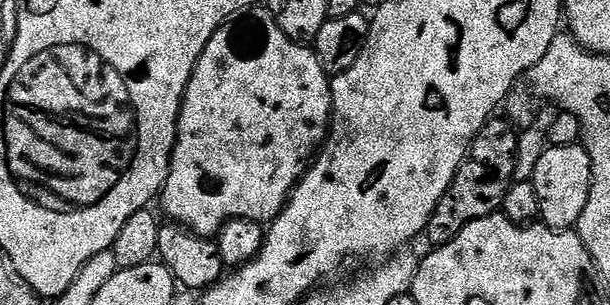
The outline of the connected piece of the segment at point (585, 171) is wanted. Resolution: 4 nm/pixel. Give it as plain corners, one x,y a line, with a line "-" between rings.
578,144
568,146
547,147
544,154
540,154
540,162
536,162
533,185
536,198
540,198
538,215
541,223
548,228
570,230
575,227
584,214
584,206
590,201
590,183
592,182
592,162
585,147

